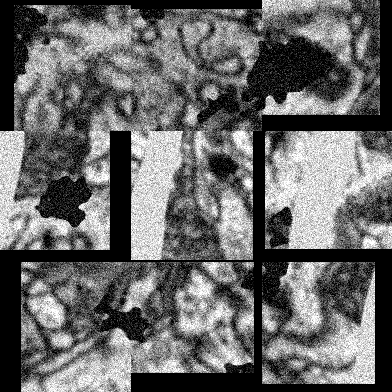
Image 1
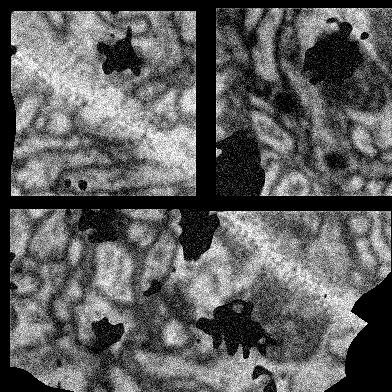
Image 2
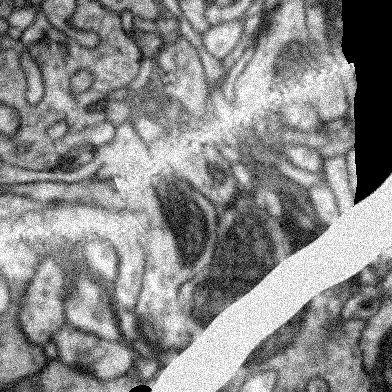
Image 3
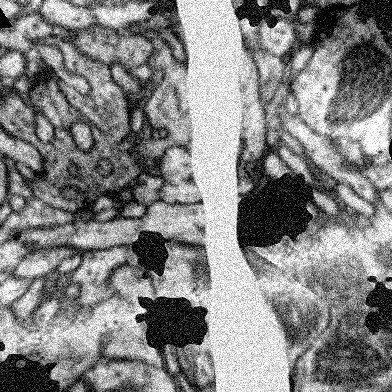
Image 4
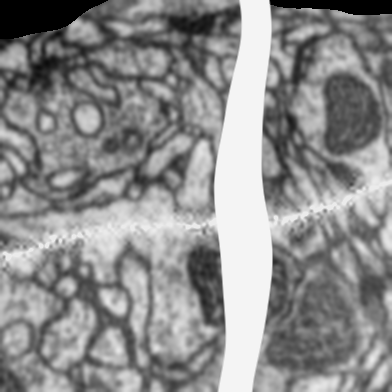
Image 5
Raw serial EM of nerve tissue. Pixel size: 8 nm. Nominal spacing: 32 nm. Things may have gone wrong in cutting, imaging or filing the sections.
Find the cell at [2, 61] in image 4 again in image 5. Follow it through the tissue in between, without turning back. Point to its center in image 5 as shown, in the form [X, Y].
[15, 58]

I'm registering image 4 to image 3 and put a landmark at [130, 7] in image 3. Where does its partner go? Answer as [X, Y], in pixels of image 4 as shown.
[119, 50]

